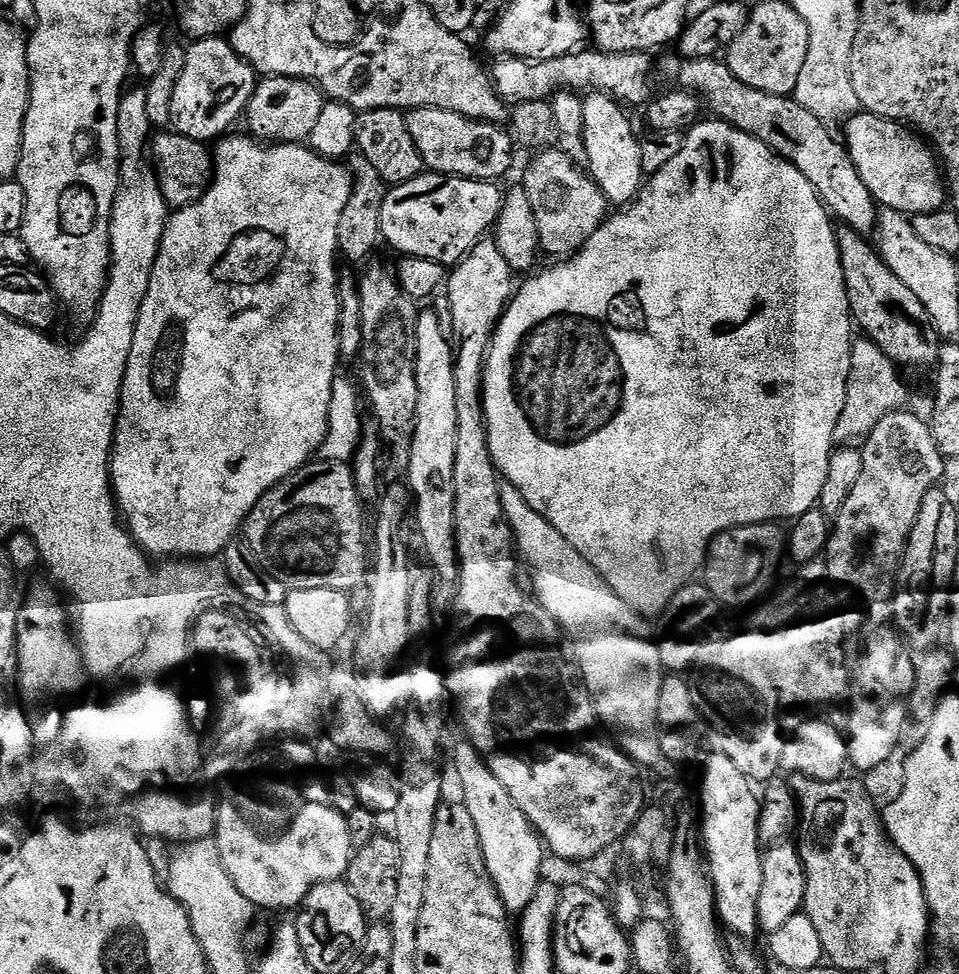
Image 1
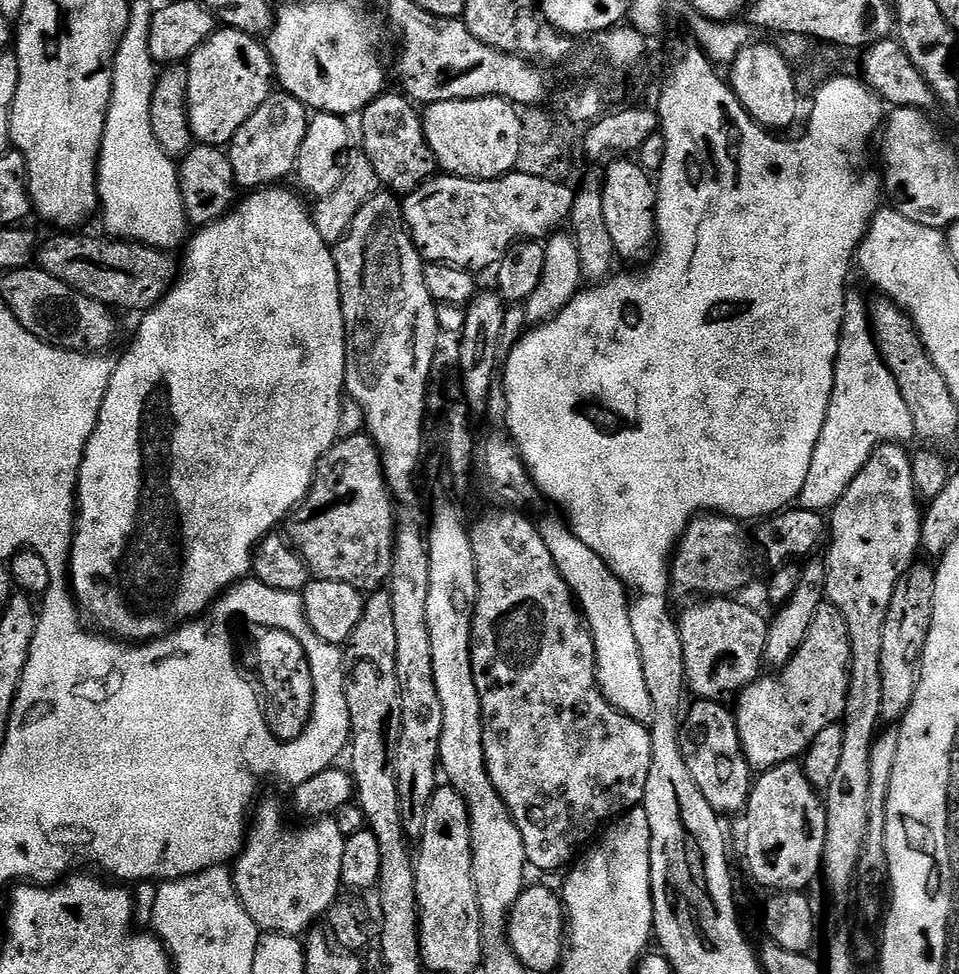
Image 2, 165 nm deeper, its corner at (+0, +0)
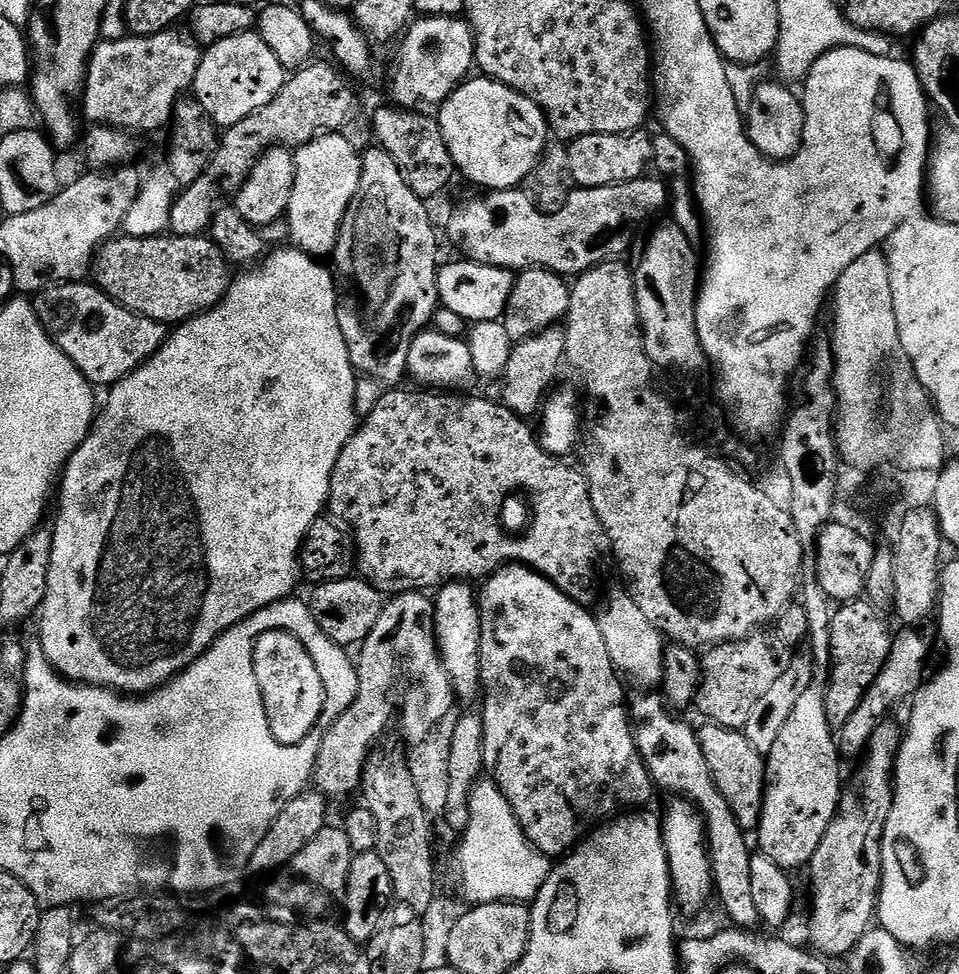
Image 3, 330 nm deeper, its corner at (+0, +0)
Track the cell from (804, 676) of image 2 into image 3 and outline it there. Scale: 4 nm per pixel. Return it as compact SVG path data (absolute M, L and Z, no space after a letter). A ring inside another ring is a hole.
M861 598L837 607L832 617L832 671L826 699L828 721L834 726L843 726L859 706L874 677L870 661L882 665L892 649L893 633L888 633L887 622L876 612L874 604Z

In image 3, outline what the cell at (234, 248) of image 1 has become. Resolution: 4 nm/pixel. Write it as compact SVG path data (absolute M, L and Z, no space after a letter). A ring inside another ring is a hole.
M295 246L280 248L277 252L269 251L263 257L262 262L257 263L255 267L245 276L240 276L231 281L228 286L228 295L216 305L215 308L209 308L207 312L194 316L190 320L185 320L169 335L168 341L158 349L145 364L136 368L126 378L122 378L117 384L111 385L108 401L103 401L102 411L97 415L92 430L87 438L80 444L80 448L68 459L64 465L62 481L58 486L58 496L60 492L60 513L56 516L56 524L52 528L52 553L50 554L50 574L48 575L48 585L46 586L46 598L44 607L38 613L40 620L40 637L38 643L44 649L48 661L56 667L56 671L61 676L73 682L81 684L94 684L97 688L110 688L121 694L147 694L155 692L158 688L163 688L168 681L175 679L180 673L187 671L189 667L200 656L203 656L212 644L224 632L231 631L244 620L248 620L256 612L261 612L263 608L269 608L271 604L276 604L279 600L289 599L292 592L299 584L302 584L302 569L300 566L300 549L304 547L304 539L314 526L316 520L325 515L326 509L330 504L332 495L332 475L342 454L342 450L358 427L358 417L355 410L356 384L358 373L350 362L350 350L346 350L346 338L342 338L342 326L338 326L338 280L331 271L328 272L323 268L319 259L313 258L306 252L300 251Z

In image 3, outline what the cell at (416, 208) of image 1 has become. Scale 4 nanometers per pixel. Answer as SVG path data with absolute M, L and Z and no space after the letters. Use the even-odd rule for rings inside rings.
M641 178L631 180L630 182L622 182L614 186L602 186L601 188L581 188L577 187L568 195L568 204L562 206L562 210L553 212L539 212L536 209L536 203L532 197L524 190L513 190L511 192L493 192L489 191L485 200L472 200L469 204L464 204L452 217L448 220L448 236L461 248L463 255L469 260L477 260L479 264L489 264L490 266L498 266L499 268L511 268L513 270L527 270L529 268L548 268L551 272L557 272L558 275L565 278L575 278L581 276L586 270L590 270L599 264L606 263L607 260L614 260L623 257L623 252L632 244L632 235L636 232L639 224L647 222L651 216L656 216L660 211L667 209L670 204L669 185L663 179L648 180L649 178Z

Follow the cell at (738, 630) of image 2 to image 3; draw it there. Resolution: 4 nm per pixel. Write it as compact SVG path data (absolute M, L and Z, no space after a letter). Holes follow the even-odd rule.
M753 634L732 644L718 644L703 653L702 679L694 704L700 707L705 721L737 730L747 729L747 724L751 725L757 715L756 707L760 703L763 705L775 693L794 652L776 635L760 635Z

